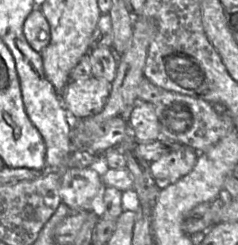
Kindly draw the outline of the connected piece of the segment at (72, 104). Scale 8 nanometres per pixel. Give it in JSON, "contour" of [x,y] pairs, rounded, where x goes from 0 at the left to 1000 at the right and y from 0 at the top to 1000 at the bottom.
{"contour":[[[378,310],[294,327],[256,384],[261,416],[307,490],[416,465],[462,388],[466,339]]]}

